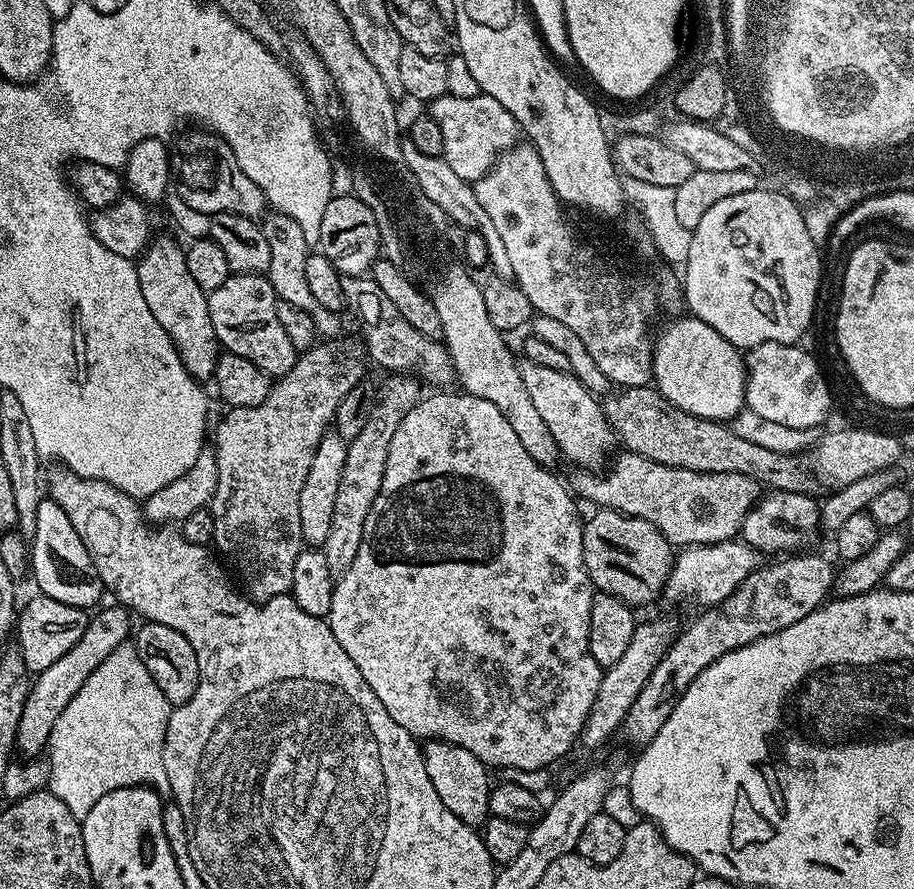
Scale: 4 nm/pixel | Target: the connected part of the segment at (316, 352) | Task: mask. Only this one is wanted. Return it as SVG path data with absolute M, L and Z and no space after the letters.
M332 342L324 343L330 344L328 346L323 343L317 343L297 355L291 370L273 383L266 402L258 402L258 406L228 408L225 416L214 424L218 486L214 486L214 498L210 505L214 518L212 544L226 561L227 567L240 575L239 583L245 589L249 588L247 591L251 599L257 602L291 593L294 558L298 558L305 547L302 521L298 515L298 494L302 494L306 474L310 474L318 442L322 442L324 435L333 427L342 398L346 398L352 387L365 379L364 364L354 349L335 348Z

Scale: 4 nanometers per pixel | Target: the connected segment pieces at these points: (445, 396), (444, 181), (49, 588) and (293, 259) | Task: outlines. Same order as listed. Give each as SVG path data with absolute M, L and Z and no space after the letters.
M440 390L437 396L425 395L406 418L402 418L402 426L394 430L394 438L390 438L390 454L386 454L386 474L382 474L382 490L378 490L378 498L374 498L374 506L370 506L370 514L366 514L366 530L362 530L362 546L358 546L358 555L355 556L354 562L350 562L350 570L344 572L336 580L336 589L334 598L330 602L330 610L327 614L328 625L338 638L338 643L342 645L342 650L350 654L350 659L354 661L354 666L358 666L358 671L362 673L362 678L366 678L366 686L378 694L378 702L386 706L386 714L402 726L411 736L419 738L421 741L445 740L451 744L462 746L474 754L489 769L503 770L506 768L517 768L518 770L538 770L539 768L551 769L551 764L555 760L560 760L572 747L577 747L578 737L584 730L584 723L590 714L590 706L594 706L594 698L598 694L600 677L602 669L598 662L594 662L594 654L590 654L590 606L594 589L592 579L588 577L588 571L584 565L584 547L582 538L584 537L585 521L580 520L580 512L576 509L578 500L570 491L569 485L564 484L555 476L552 468L543 468L530 454L526 454L526 446L522 446L522 441L518 439L518 434L514 434L514 429L510 427L510 422L502 418L502 410L494 406L494 402L486 402L486 398L478 398L461 394L459 391L448 392L452 390Z
M401 139L398 145L399 152L401 158L404 159L403 167L410 174L414 174L422 194L443 210L453 225L461 224L462 229L476 231L480 234L482 241L486 242L487 263L491 270L493 268L496 271L493 273L500 278L511 277L510 253L506 251L506 246L502 243L502 237L498 235L498 230L494 230L494 222L490 220L490 214L486 214L486 210L482 210L482 202L478 202L475 187L468 181L458 178L457 174L454 174L453 168L446 164L442 156L422 154L422 150L418 150L418 146L414 146L414 142L410 139Z
M50 498L41 499L38 506L38 522L34 526L34 538L30 541L30 576L36 579L40 587L37 589L43 595L58 602L66 602L66 606L92 610L101 603L102 585L98 570L86 546L82 546L78 530L74 530L70 518L66 518L62 506Z
M272 210L263 217L262 227L266 234L266 242L270 246L270 266L266 275L272 283L272 288L275 290L277 297L298 306L302 310L306 310L321 337L336 338L332 336L336 336L340 332L341 317L337 313L318 306L318 302L314 302L314 294L310 294L310 290L306 290L304 260L310 254L310 245L302 234L302 226L298 226L298 222L294 222L294 218Z

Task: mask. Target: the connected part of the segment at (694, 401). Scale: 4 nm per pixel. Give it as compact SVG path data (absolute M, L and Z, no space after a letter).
M684 314L681 320L676 320L672 324L672 328L659 329L658 335L654 340L652 350L652 380L657 392L665 396L671 404L678 406L682 410L686 410L686 414L694 414L698 418L706 418L707 420L719 420L728 422L735 418L745 407L744 395L746 394L746 382L748 381L748 373L746 371L746 360L742 355L741 349L734 347L729 340L722 338L722 334L718 334L718 330L714 330L714 326L710 326L706 322L702 322L697 316Z

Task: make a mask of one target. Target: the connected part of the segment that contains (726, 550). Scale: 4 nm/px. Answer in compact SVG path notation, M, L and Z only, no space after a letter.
M733 538L721 544L697 544L683 549L684 552L672 561L672 572L664 584L663 599L668 600L697 600L700 606L721 604L751 572L758 567L758 553L749 544Z

